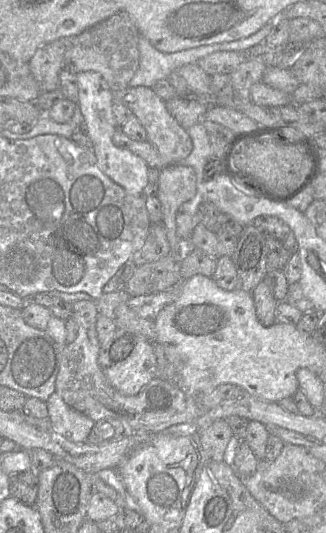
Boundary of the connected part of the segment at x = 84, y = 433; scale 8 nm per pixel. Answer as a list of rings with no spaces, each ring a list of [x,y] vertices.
[[[54,392],[46,401],[48,417],[54,430],[74,443],[84,443],[94,426],[94,421],[70,407]]]

